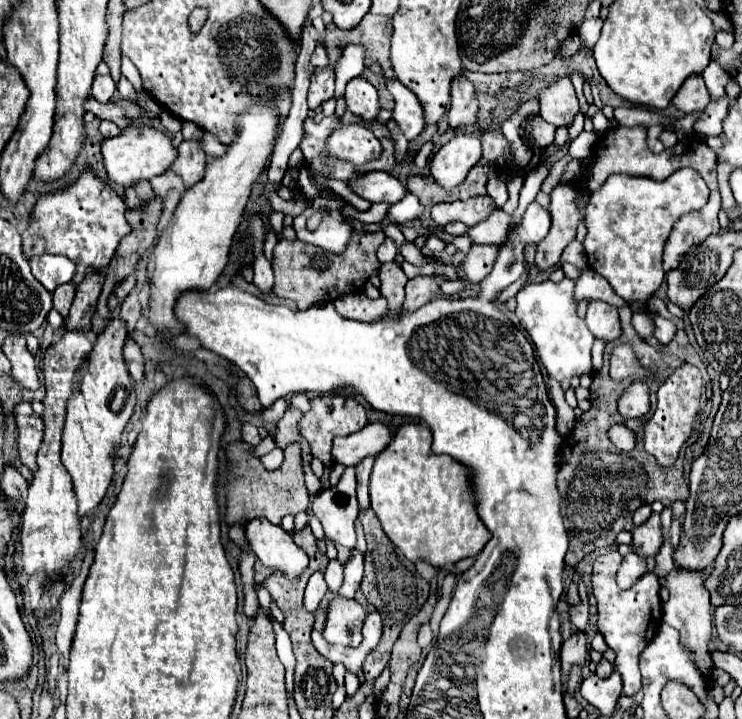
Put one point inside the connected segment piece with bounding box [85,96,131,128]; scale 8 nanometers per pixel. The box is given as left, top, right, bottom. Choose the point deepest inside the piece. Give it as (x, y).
(112, 112)

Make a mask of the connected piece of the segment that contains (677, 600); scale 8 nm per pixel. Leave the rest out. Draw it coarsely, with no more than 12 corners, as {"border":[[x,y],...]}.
{"border":[[673,570],[663,622],[703,672],[713,670],[703,572]]}

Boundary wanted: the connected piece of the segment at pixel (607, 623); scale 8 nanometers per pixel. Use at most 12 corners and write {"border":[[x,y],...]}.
{"border":[[619,552],[593,562],[599,632],[623,694],[641,688],[639,654],[661,624],[659,580],[619,590]]}

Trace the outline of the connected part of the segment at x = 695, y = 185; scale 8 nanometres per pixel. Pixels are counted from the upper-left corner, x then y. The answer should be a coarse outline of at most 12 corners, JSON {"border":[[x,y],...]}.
{"border":[[693,168],[611,174],[587,204],[587,264],[623,300],[665,280],[673,224],[709,200]]}

